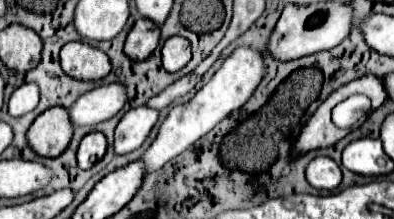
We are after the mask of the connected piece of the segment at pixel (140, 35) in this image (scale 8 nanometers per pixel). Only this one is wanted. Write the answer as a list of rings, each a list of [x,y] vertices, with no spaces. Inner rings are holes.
[[[137,19],[133,29],[127,35],[127,55],[133,61],[143,61],[147,59],[155,47],[159,45],[159,37],[161,37],[161,27],[155,25],[151,19]]]

